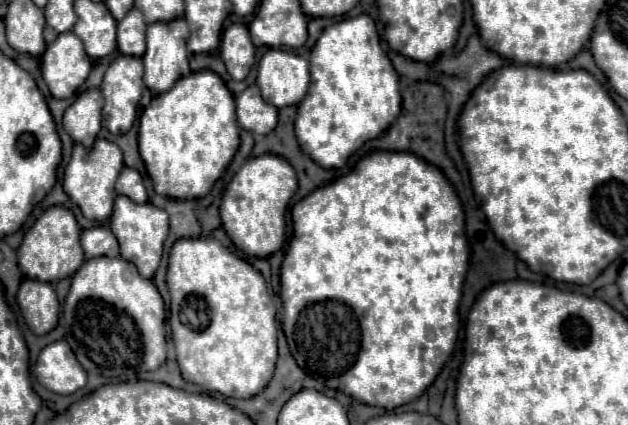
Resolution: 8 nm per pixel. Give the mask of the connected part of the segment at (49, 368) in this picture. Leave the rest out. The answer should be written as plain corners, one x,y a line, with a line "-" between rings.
66,341
50,343
40,351
34,377
40,385
60,395
72,395
86,385
86,371
78,365

